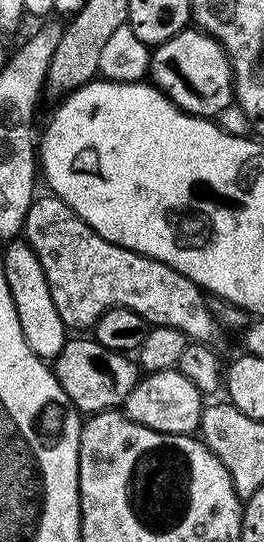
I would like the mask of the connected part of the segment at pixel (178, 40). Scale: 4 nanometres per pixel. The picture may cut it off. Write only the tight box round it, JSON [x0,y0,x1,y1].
[149,26,235,118]

